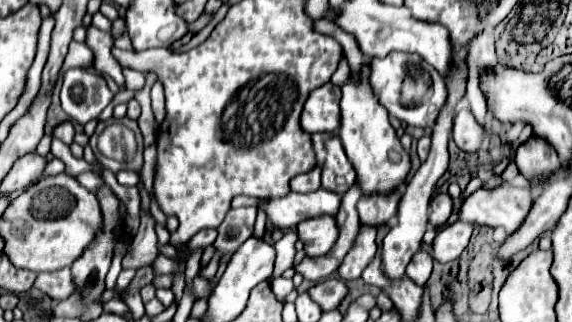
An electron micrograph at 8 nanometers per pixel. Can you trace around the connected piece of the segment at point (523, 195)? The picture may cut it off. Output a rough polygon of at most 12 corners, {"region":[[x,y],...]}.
{"region":[[529,187],[477,189],[459,219],[511,235],[531,211]]}

